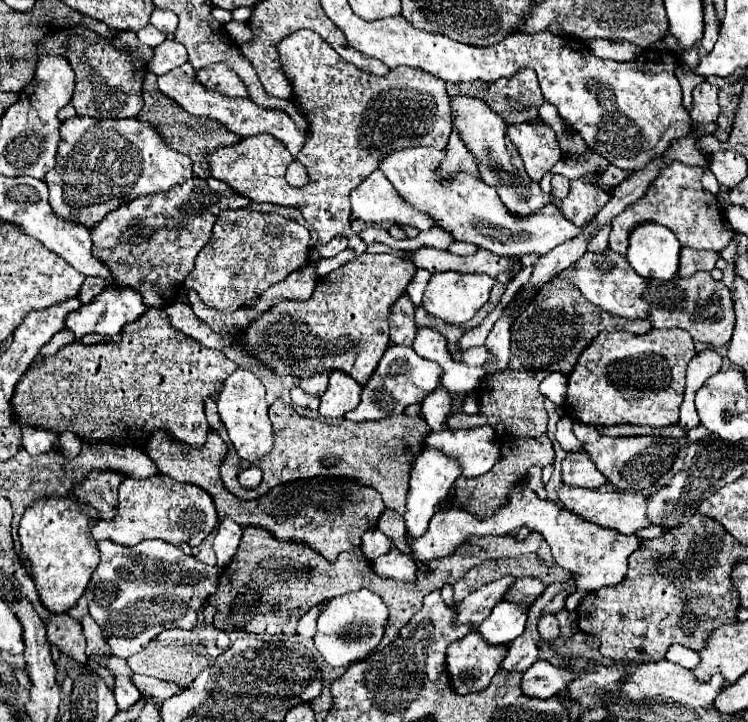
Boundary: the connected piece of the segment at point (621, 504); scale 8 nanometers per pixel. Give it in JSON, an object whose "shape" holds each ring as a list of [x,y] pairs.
{"shape":[[[561,485],[557,489],[557,501],[563,505],[563,509],[575,513],[577,517],[581,517],[583,521],[591,521],[599,527],[607,527],[607,529],[615,529],[619,533],[637,533],[639,529],[645,529],[647,525],[651,525],[647,521],[647,499],[641,493],[623,493],[623,491],[615,491],[615,493],[601,493],[601,491],[593,491],[593,489],[583,489],[583,487],[569,487],[569,485]]]}

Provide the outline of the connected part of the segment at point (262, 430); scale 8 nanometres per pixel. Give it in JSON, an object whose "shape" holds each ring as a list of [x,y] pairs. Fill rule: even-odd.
{"shape":[[[237,369],[231,377],[227,377],[227,381],[223,381],[223,389],[219,391],[219,397],[217,397],[217,409],[227,429],[227,435],[241,459],[255,461],[269,451],[273,433],[271,433],[266,391],[263,383],[251,371]]]}

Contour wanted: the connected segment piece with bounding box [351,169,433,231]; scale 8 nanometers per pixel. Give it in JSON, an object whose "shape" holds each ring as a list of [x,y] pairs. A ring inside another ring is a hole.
{"shape":[[[373,171],[353,193],[351,193],[353,217],[363,219],[367,223],[397,223],[397,225],[411,225],[419,231],[431,229],[433,221],[405,203],[399,193],[393,189],[391,181],[383,175],[383,171]]]}

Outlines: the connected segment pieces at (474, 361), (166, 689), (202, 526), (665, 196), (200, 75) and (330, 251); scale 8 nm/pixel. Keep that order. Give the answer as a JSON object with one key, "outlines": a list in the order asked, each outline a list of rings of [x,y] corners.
{"outlines":[[[[473,347],[463,353],[463,361],[467,365],[483,365],[491,359],[491,353],[487,353],[487,347]]],[[[133,675],[133,685],[141,691],[143,697],[155,697],[159,701],[171,697],[171,695],[177,695],[177,687],[173,685],[167,685],[163,681],[157,681],[153,677],[147,677],[147,675]]],[[[153,475],[147,479],[125,477],[125,481],[119,485],[117,515],[107,521],[97,521],[91,535],[97,541],[109,539],[119,545],[135,545],[143,539],[163,539],[175,547],[181,547],[183,543],[197,547],[217,523],[219,519],[211,495],[197,485],[181,483],[165,475]]],[[[671,163],[663,169],[659,177],[647,189],[643,199],[635,201],[633,205],[629,205],[623,213],[619,213],[613,219],[613,223],[611,223],[613,229],[609,235],[609,251],[625,257],[627,255],[627,237],[629,237],[631,229],[635,229],[635,225],[641,225],[641,223],[665,225],[667,229],[671,229],[675,233],[675,237],[679,239],[679,243],[683,247],[721,251],[729,243],[731,233],[727,233],[723,227],[719,227],[721,225],[719,217],[723,217],[721,205],[717,203],[715,195],[711,195],[709,191],[705,191],[701,187],[701,177],[703,177],[703,169],[691,167],[691,171],[689,171],[689,167],[681,165],[681,163]]],[[[213,63],[209,67],[197,69],[195,77],[199,79],[201,85],[205,85],[207,89],[219,91],[225,97],[249,97],[249,91],[245,87],[245,83],[237,77],[235,71],[231,71],[227,65],[223,63]]],[[[337,237],[337,239],[329,241],[327,245],[319,245],[317,247],[317,253],[319,253],[319,257],[335,257],[337,253],[341,253],[345,249],[347,249],[347,239]]]]}

